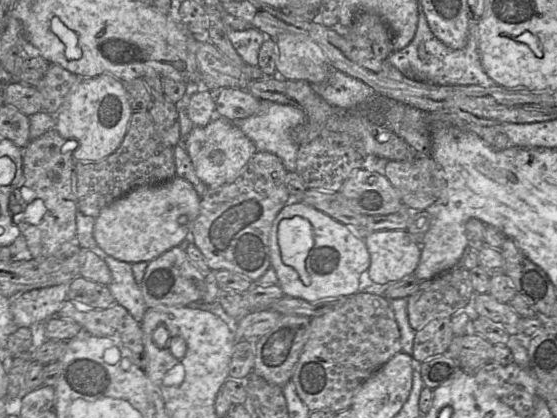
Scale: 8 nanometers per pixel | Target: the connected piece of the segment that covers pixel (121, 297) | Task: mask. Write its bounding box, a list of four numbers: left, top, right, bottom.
[93,246,147,323]

